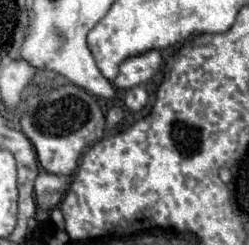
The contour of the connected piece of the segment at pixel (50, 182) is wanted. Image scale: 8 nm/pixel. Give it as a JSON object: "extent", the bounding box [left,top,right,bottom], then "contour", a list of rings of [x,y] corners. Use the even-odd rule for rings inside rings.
{"extent":[34,173,66,211],"contour":[[[40,173],[34,181],[34,197],[40,209],[50,211],[56,207],[66,193],[66,181],[60,179],[60,175],[52,173]]]}

